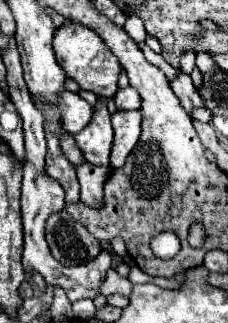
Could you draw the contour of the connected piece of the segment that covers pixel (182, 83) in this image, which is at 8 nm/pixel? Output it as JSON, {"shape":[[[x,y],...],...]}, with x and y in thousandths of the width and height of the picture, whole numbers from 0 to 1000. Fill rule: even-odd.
{"shape":[[[785,229],[785,241],[768,241],[750,254],[750,272],[759,285],[776,291],[776,303],[794,310],[794,328],[838,353],[838,341],[873,334],[873,328],[899,328],[890,322],[890,303],[873,297],[873,285],[855,279],[846,254],[838,254],[838,235],[820,229]]]}

